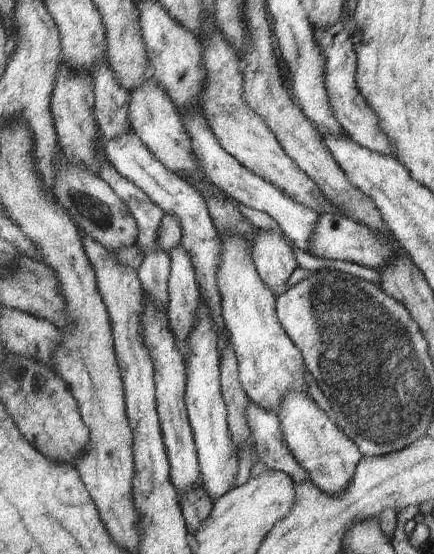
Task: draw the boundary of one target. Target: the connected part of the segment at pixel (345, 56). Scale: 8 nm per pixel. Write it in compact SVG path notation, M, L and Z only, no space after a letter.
M341 22L332 26L329 30L321 31L317 40L322 47L326 62L326 85L330 95L330 103L335 116L347 134L361 146L369 150L393 157L398 160L398 154L393 148L394 144L380 127L380 122L375 110L367 102L359 88L356 74L358 72L358 52L354 47L352 33L347 32Z

